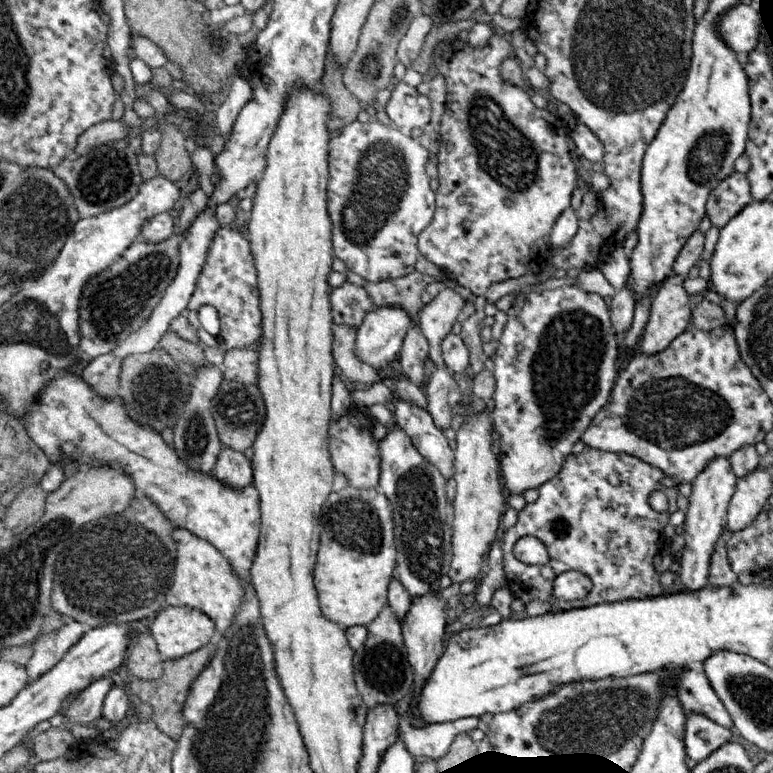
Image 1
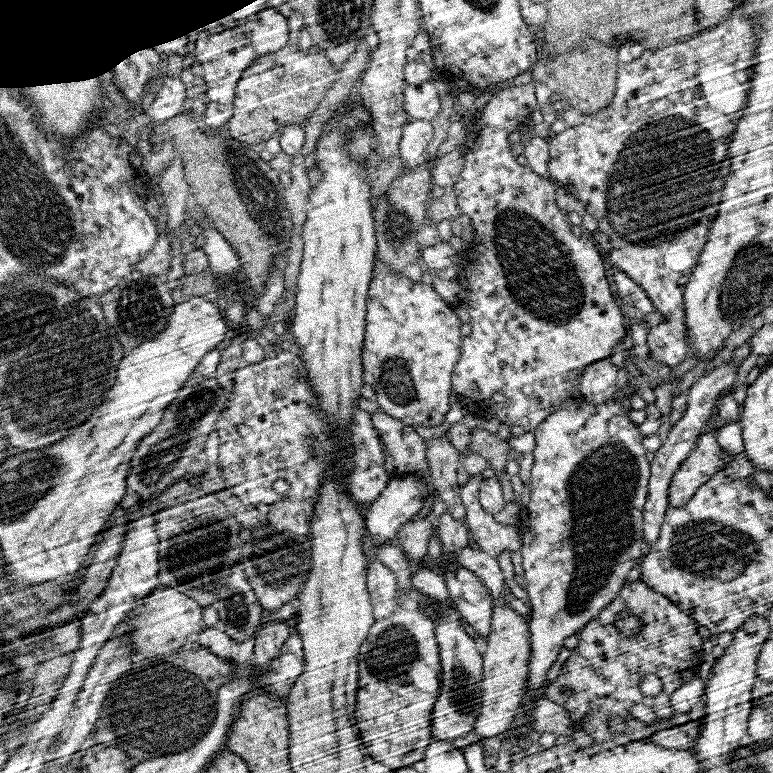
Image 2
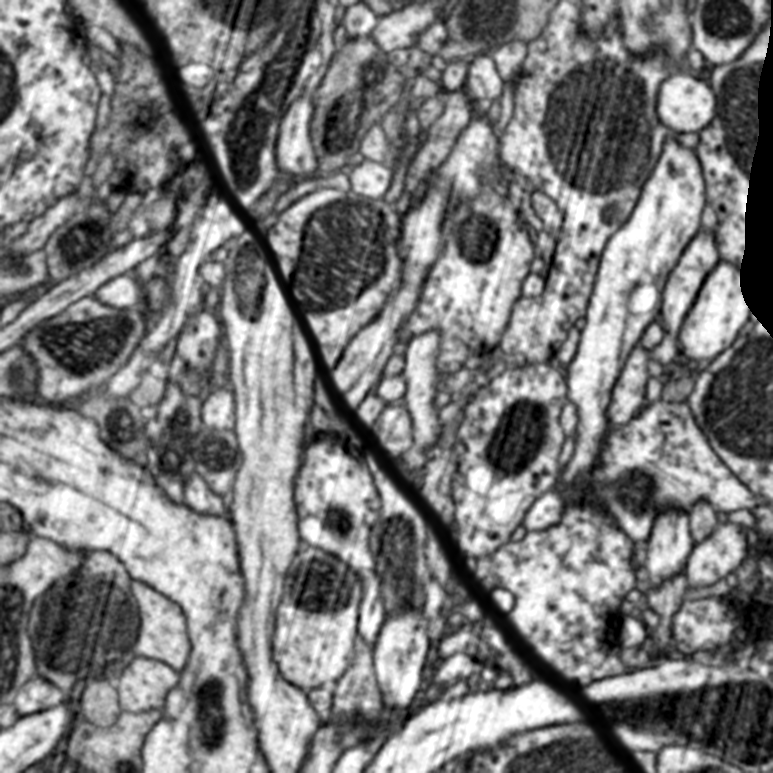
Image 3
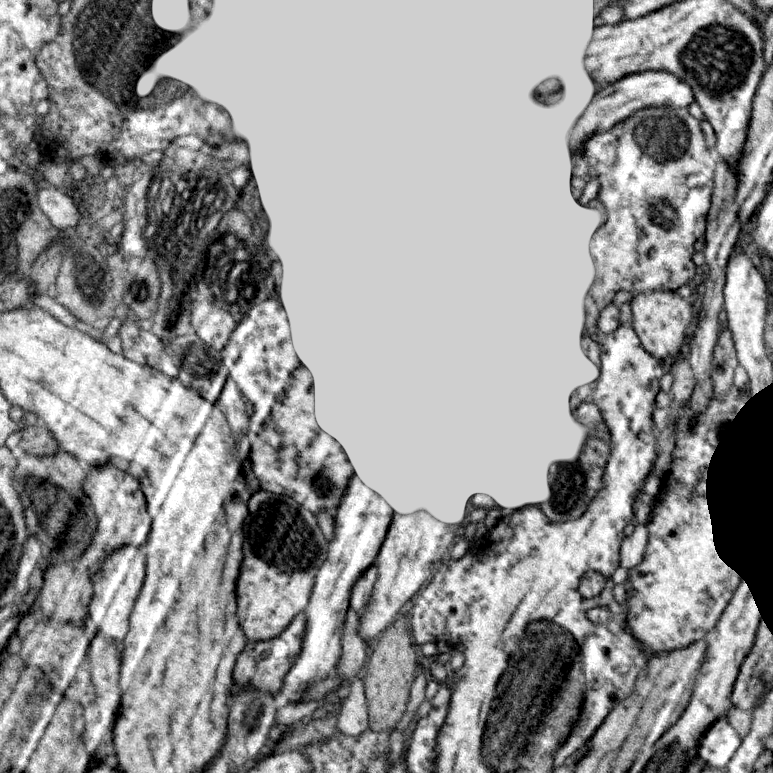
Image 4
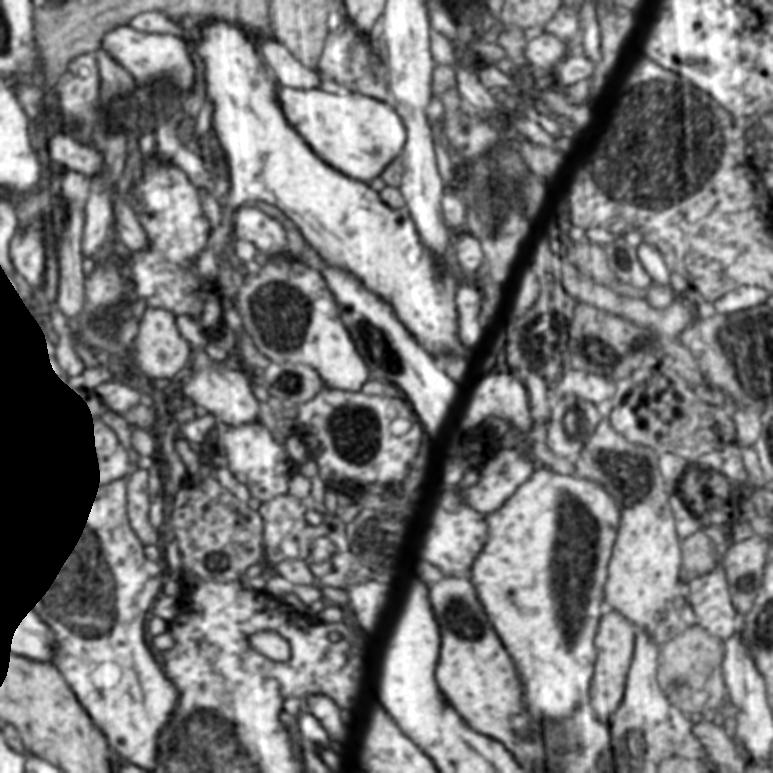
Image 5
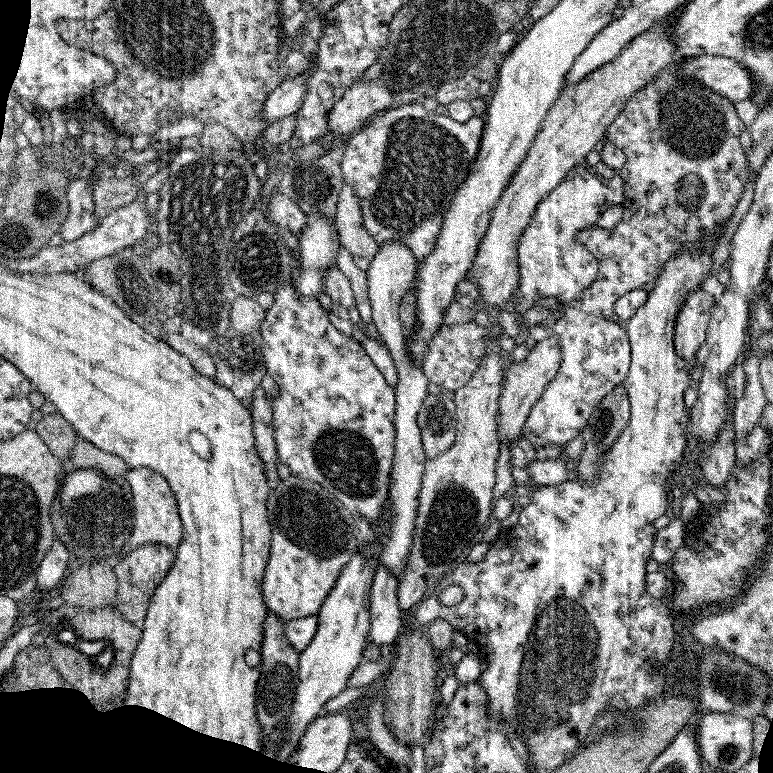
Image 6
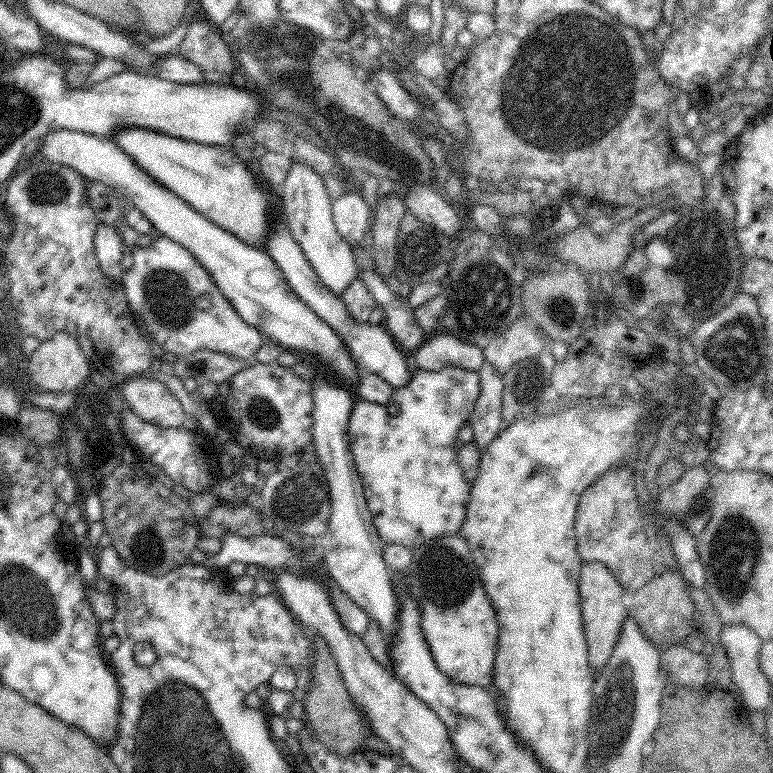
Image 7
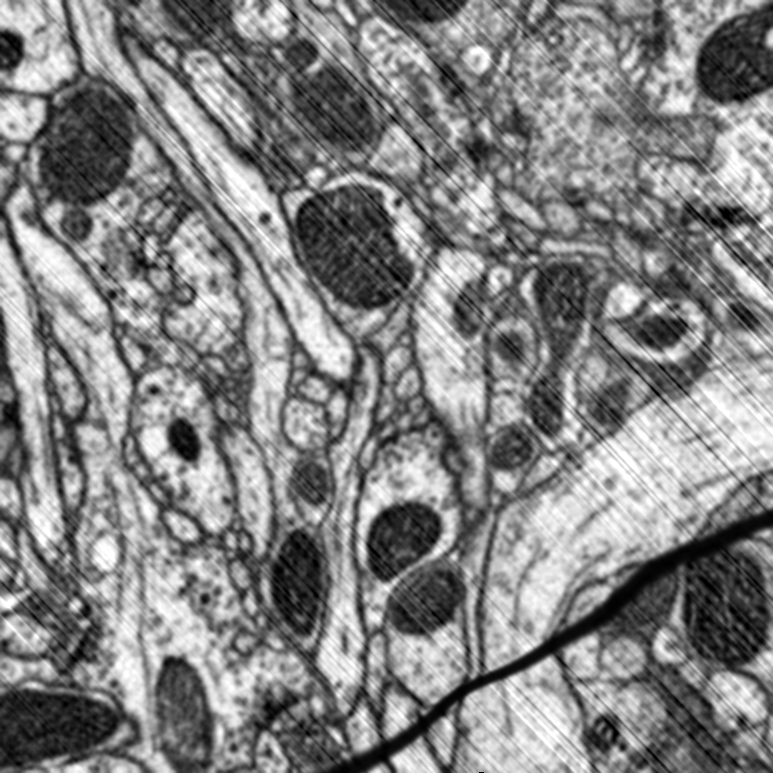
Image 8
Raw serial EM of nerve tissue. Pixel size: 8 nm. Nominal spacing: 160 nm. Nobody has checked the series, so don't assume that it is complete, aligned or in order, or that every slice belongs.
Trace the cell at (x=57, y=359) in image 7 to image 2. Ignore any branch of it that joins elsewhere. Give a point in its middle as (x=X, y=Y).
(x=706, y=460)

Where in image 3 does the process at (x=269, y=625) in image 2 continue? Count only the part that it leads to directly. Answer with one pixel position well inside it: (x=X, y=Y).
(x=199, y=495)

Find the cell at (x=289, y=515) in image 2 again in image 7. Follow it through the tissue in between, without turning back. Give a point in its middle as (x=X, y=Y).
(x=519, y=342)

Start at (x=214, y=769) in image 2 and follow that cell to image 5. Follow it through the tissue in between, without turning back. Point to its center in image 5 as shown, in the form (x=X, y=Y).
(x=613, y=641)

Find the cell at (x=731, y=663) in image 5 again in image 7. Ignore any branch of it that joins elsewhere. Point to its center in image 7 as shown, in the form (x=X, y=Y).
(x=740, y=645)

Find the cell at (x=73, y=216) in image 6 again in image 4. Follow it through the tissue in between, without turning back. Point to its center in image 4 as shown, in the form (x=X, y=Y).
(x=62, y=209)

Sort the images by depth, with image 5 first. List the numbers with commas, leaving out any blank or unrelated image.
5, 7, 4, 6, 8, 3, 1, 2

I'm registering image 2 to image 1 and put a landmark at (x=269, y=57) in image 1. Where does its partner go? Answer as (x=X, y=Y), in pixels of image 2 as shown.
(x=307, y=200)

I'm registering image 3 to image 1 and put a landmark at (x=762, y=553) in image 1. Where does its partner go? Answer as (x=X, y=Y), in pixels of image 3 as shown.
(x=711, y=633)

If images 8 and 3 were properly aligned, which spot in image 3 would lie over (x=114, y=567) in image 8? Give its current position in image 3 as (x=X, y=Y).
(x=597, y=559)

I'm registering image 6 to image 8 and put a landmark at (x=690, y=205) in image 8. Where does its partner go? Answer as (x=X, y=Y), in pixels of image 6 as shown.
(x=81, y=107)

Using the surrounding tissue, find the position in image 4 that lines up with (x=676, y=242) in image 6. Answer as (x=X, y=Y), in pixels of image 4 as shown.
(x=643, y=250)

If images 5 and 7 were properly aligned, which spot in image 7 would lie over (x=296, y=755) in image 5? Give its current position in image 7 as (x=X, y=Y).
(x=247, y=733)

